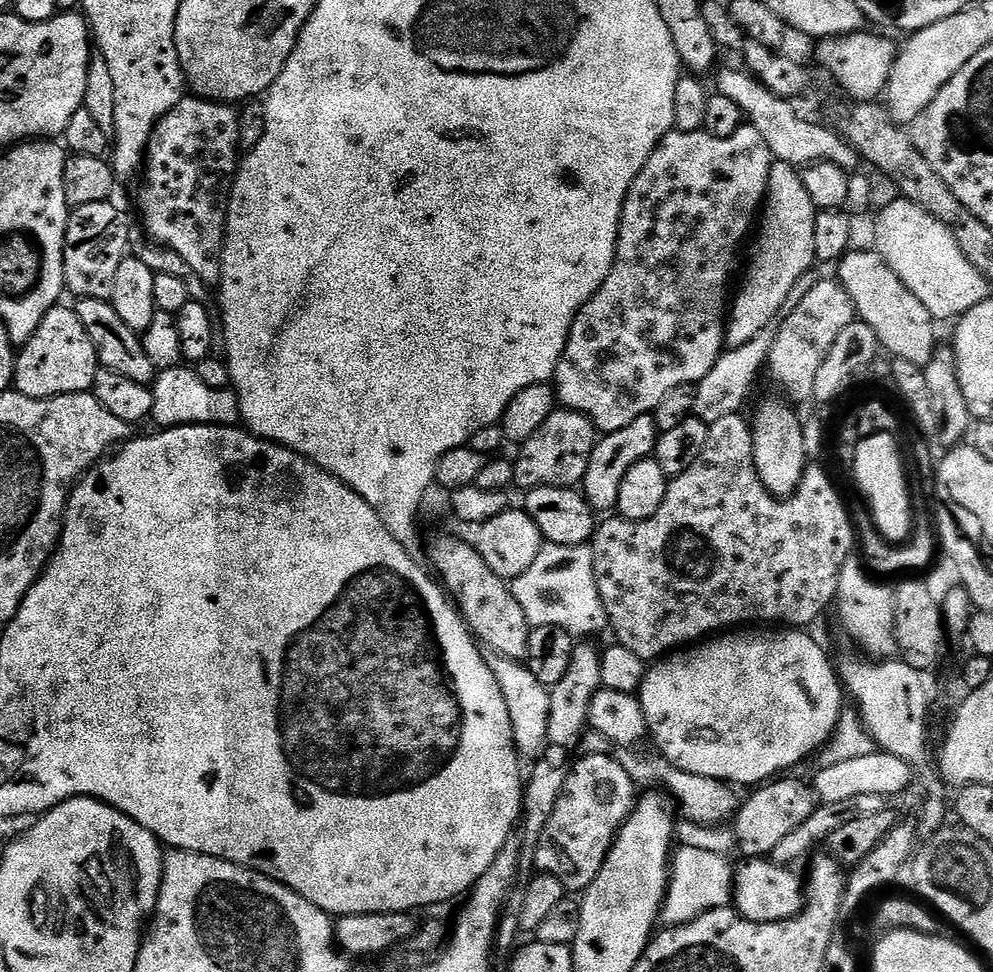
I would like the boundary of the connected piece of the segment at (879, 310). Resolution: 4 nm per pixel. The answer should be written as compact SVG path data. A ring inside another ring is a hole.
M850 250L838 261L839 268L840 285L850 294L856 307L857 317L863 320L866 326L870 326L870 330L874 330L874 334L878 334L881 349L885 353L889 352L889 357L914 362L914 366L925 368L938 347L938 341L936 341L938 324L933 320L930 310L926 310L926 306L922 306L922 302L918 302L918 298L914 298L914 294L910 294L906 282L902 282L902 278L898 278L898 274L894 274L894 270L890 270L890 266L886 266L884 259L875 250L869 252Z

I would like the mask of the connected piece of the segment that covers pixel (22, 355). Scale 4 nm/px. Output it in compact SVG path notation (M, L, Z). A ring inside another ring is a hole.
M57 306L49 310L34 334L19 349L16 357L15 391L24 396L49 400L62 394L87 392L98 371L94 342L78 318L75 307Z

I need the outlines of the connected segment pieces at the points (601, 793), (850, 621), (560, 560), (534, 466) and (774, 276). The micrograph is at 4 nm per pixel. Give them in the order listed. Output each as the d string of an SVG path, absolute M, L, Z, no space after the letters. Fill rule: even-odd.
M584 754L569 767L566 786L554 802L554 814L550 814L534 853L535 867L558 878L572 894L583 893L598 878L598 870L602 870L620 828L636 807L638 787L619 759L610 755Z
M848 559L840 575L840 588L836 591L835 598L838 608L840 604L840 624L844 627L845 634L865 652L863 653L865 657L876 662L893 659L897 655L893 589L887 588L884 584L875 584L865 565L857 560Z
M545 543L530 570L511 581L510 587L532 628L562 626L562 630L574 638L592 638L595 632L608 628L608 616L594 578L594 554L588 544L558 546Z
M557 410L546 418L545 424L538 429L526 443L519 445L520 457L515 457L515 487L520 490L558 486L559 488L576 488L583 481L586 466L590 466L590 454L598 439L592 421L581 412Z
M773 163L768 179L768 194L764 197L762 215L755 233L752 261L744 276L740 293L730 304L730 319L726 325L724 342L729 349L740 347L757 338L783 313L783 304L802 274L817 263L814 250L814 222L817 208L806 194L803 175L789 164ZM760 228L760 233L759 232Z

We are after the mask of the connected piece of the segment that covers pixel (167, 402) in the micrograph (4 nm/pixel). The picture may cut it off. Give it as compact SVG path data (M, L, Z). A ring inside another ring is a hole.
M184 364L157 373L157 377L152 384L152 397L154 398L154 406L152 407L151 419L161 429L176 428L178 425L222 425L224 427L235 427L241 421L240 403L238 402L236 392L230 388L214 390L213 387L207 386L202 378L198 377L193 367Z

